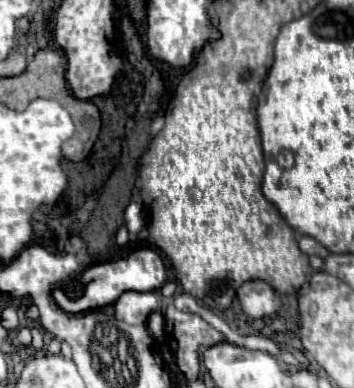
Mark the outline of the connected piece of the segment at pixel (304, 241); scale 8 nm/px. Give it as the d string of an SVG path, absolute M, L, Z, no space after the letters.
M303 236L303 238L299 240L299 246L301 246L301 250L307 252L307 254L317 254L317 256L321 256L321 258L327 258L327 256L329 256L329 252L327 252L319 242L311 240L309 236Z

